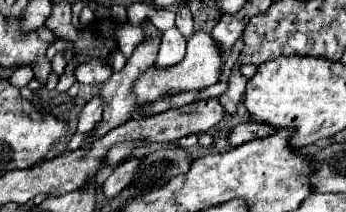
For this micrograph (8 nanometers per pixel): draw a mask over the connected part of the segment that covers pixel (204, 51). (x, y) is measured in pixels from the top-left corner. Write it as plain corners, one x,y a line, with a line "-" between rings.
199,30
187,40
187,54
183,62
179,62
175,68
169,68
169,72
155,72
155,68
149,68
143,74
143,80
139,80
139,88
135,88
137,102
145,98
155,100
155,96
163,96
163,92
187,92
207,88
219,80
221,70
223,70
223,52
217,40
213,40
209,32

